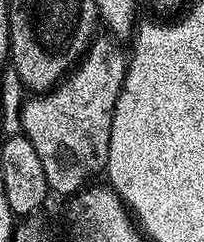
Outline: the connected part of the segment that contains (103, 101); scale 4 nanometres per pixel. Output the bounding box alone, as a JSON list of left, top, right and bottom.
[23,38,128,196]

